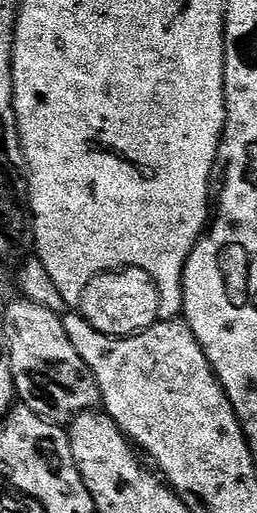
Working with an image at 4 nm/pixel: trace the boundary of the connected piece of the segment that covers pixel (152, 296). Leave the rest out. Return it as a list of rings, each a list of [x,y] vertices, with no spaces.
[[[135,266],[122,267],[97,274],[90,280],[81,293],[78,310],[82,317],[92,324],[92,328],[96,328],[102,335],[129,337],[146,330],[156,321],[159,292],[148,272]]]

